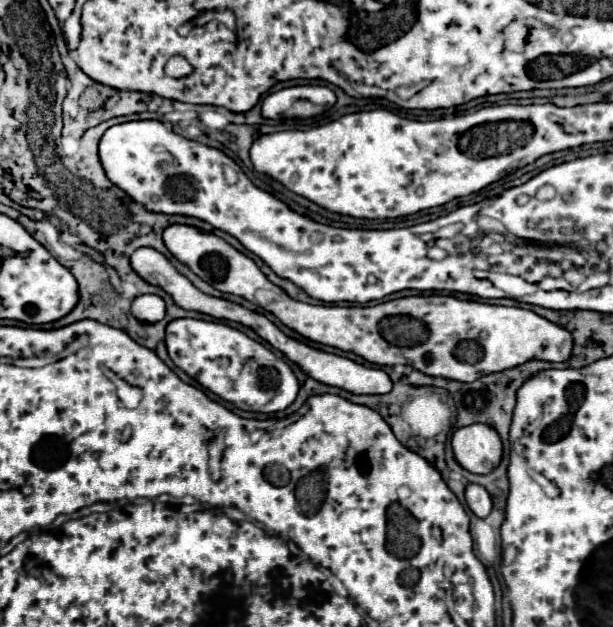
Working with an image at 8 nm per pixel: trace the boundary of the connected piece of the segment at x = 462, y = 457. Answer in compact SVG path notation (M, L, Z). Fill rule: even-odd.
M472 424L454 432L452 450L458 464L468 472L490 474L500 464L504 446L492 426Z

